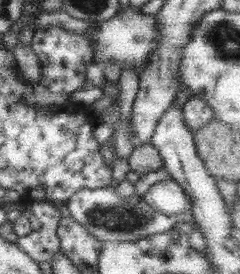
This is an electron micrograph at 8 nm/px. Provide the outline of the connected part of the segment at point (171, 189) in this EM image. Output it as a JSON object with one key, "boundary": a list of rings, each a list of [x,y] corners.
{"boundary":[[[173,179],[150,186],[142,198],[155,211],[167,215],[181,213],[188,216],[192,208],[191,200],[185,194],[185,190]]]}

